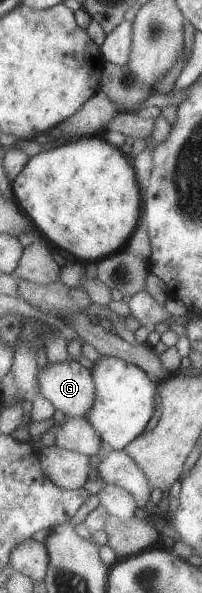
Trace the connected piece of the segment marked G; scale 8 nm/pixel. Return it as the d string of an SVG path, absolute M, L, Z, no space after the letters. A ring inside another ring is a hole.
M69 357L61 362L48 361L43 368L37 368L35 384L38 384L39 394L53 404L54 410L63 412L66 418L85 419L95 398L95 387L89 369Z

